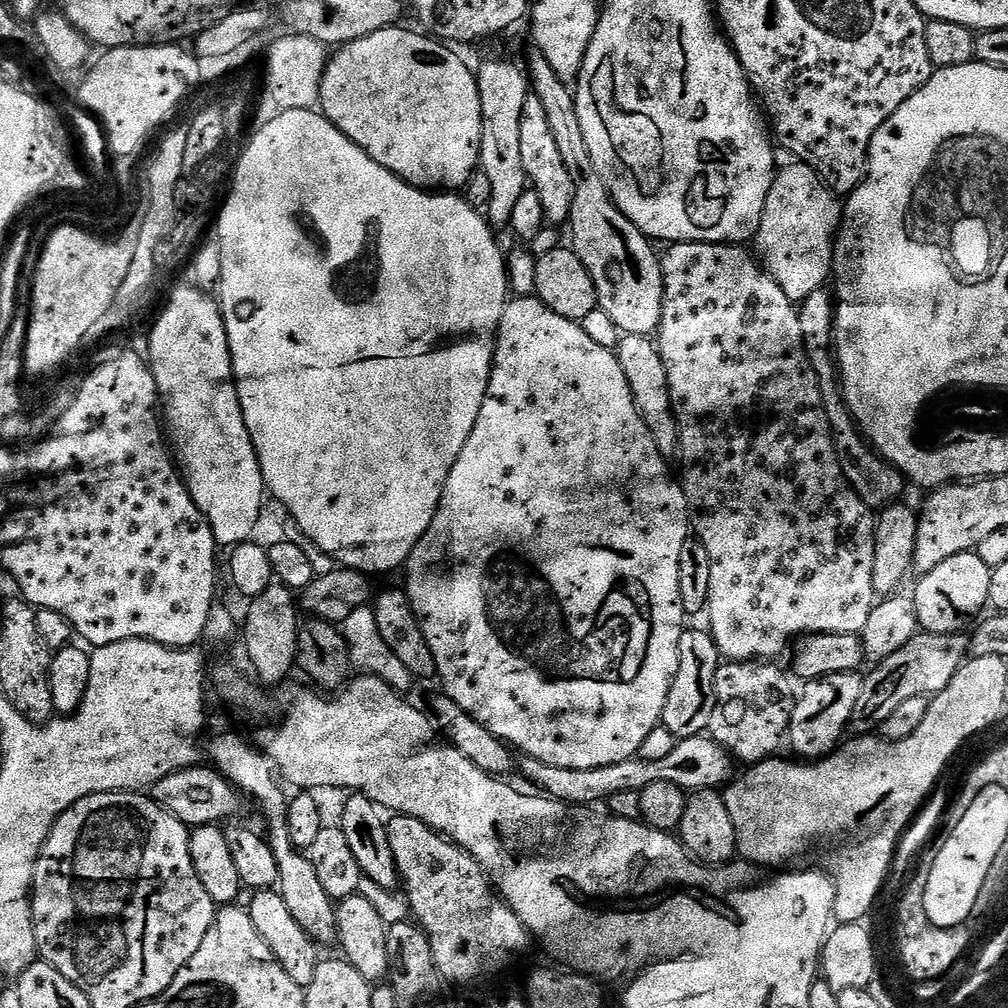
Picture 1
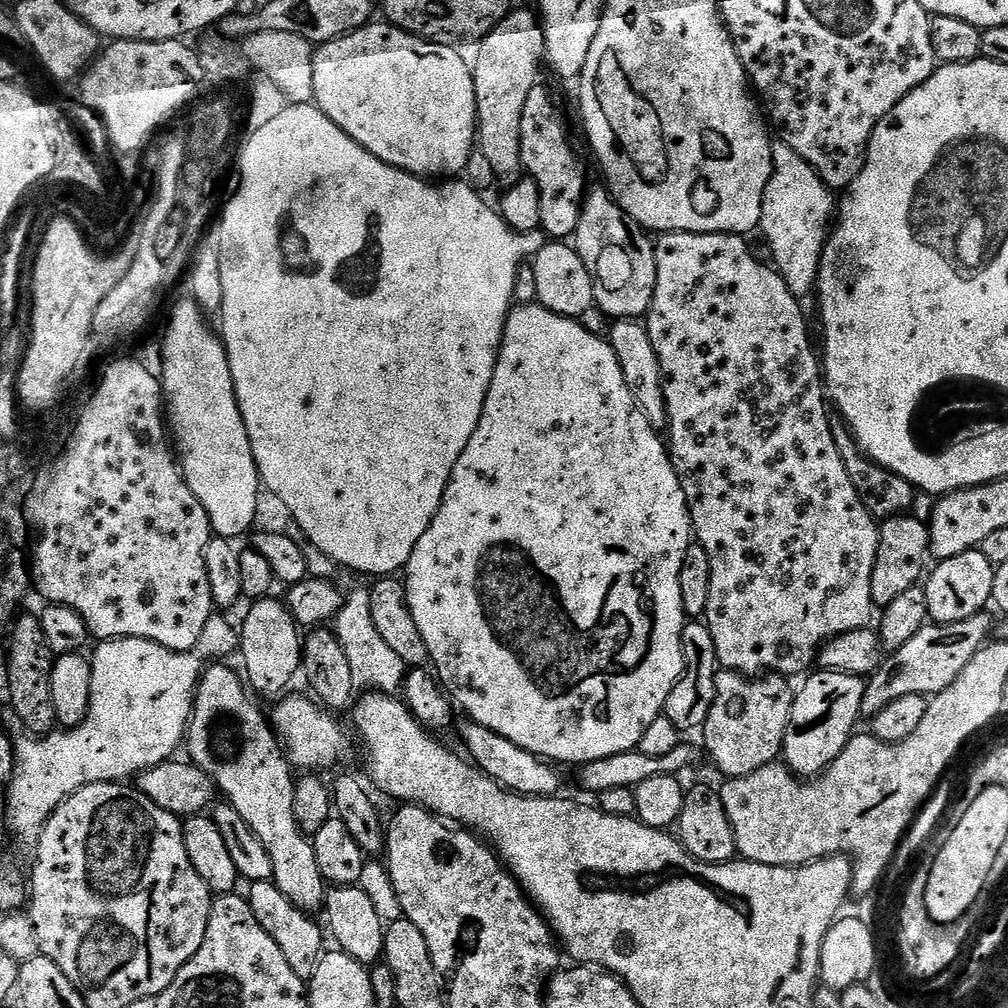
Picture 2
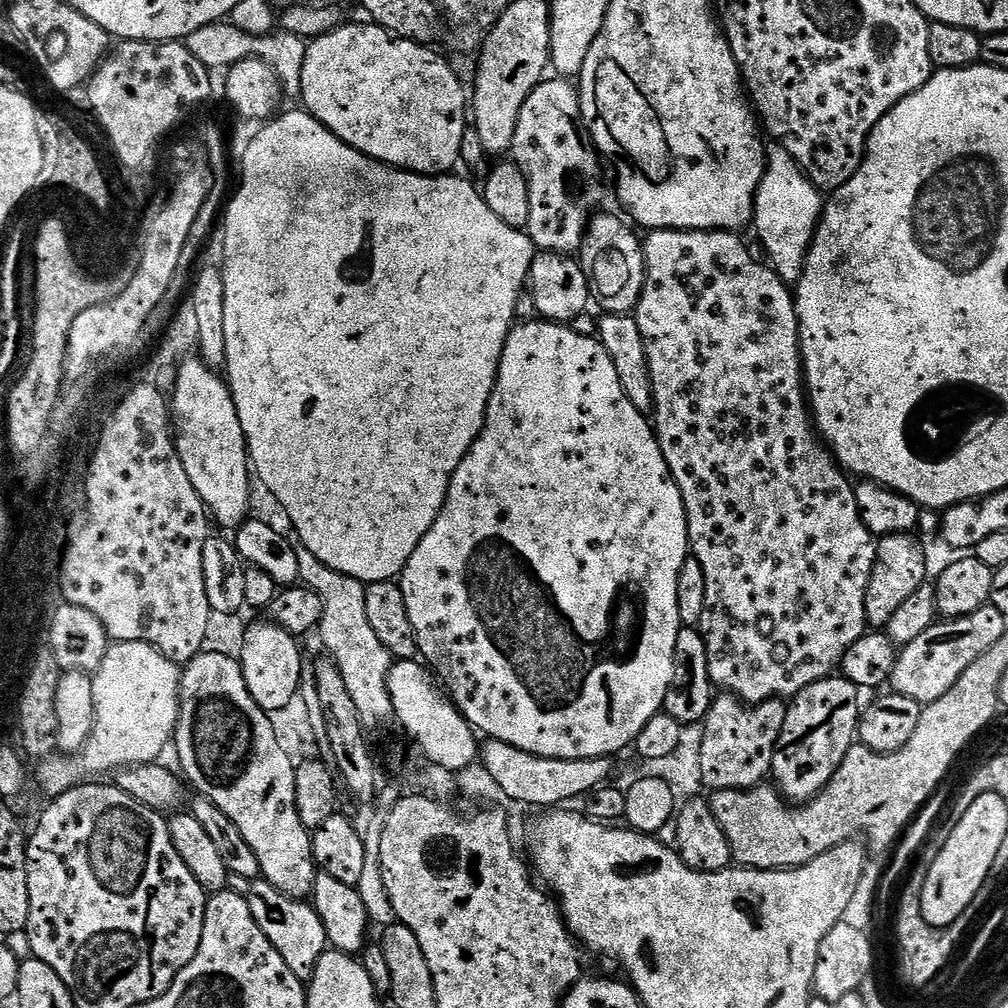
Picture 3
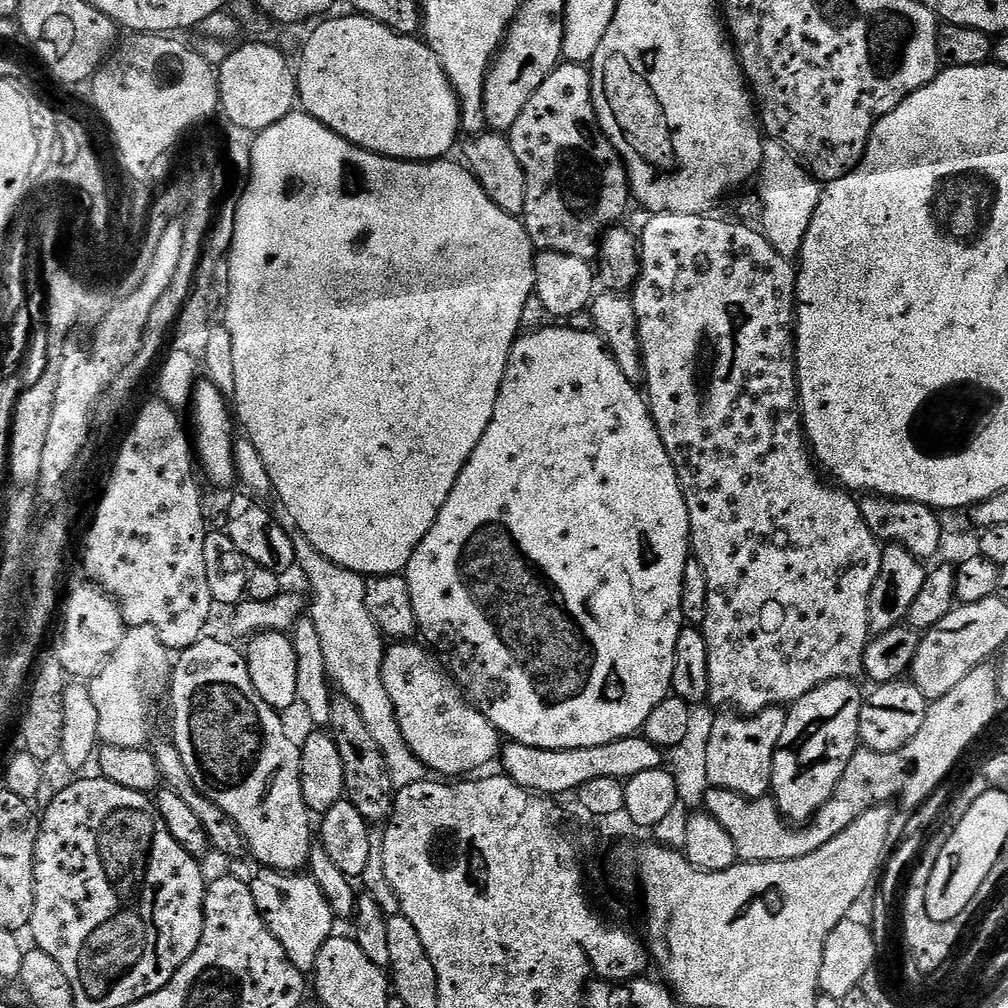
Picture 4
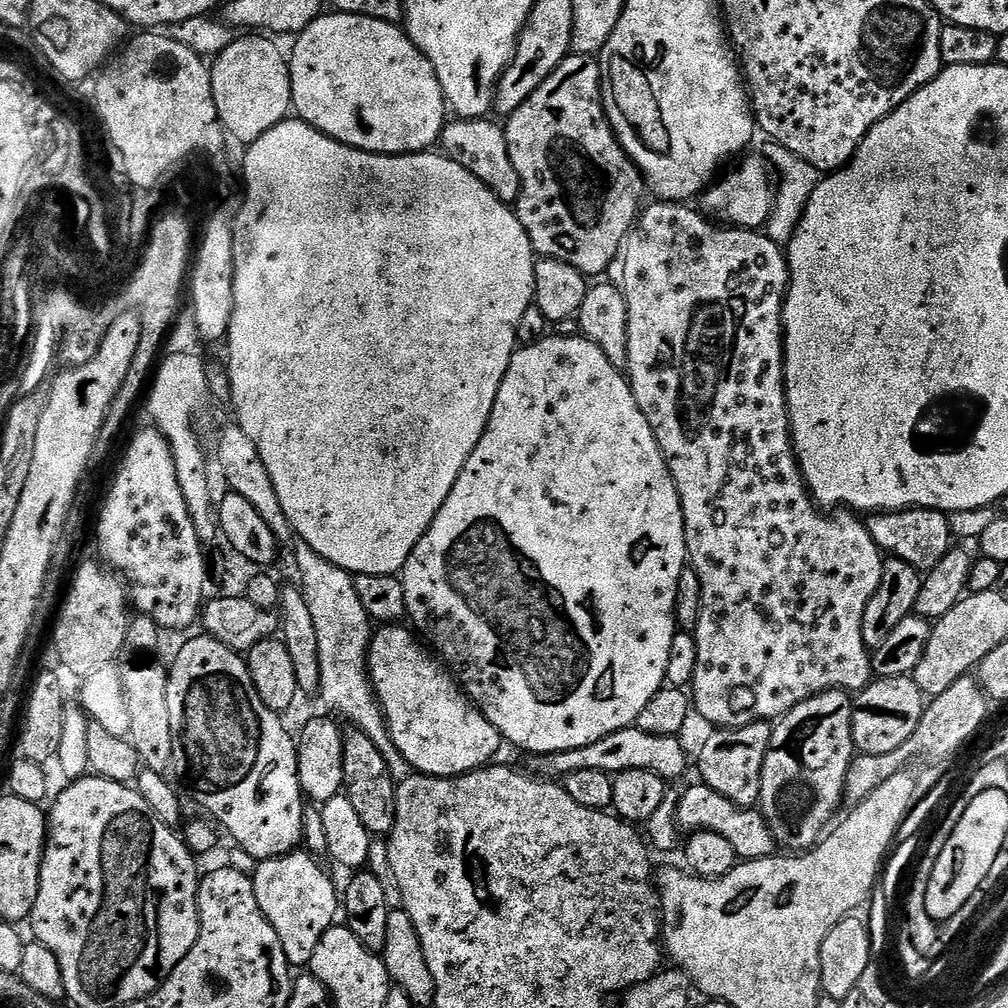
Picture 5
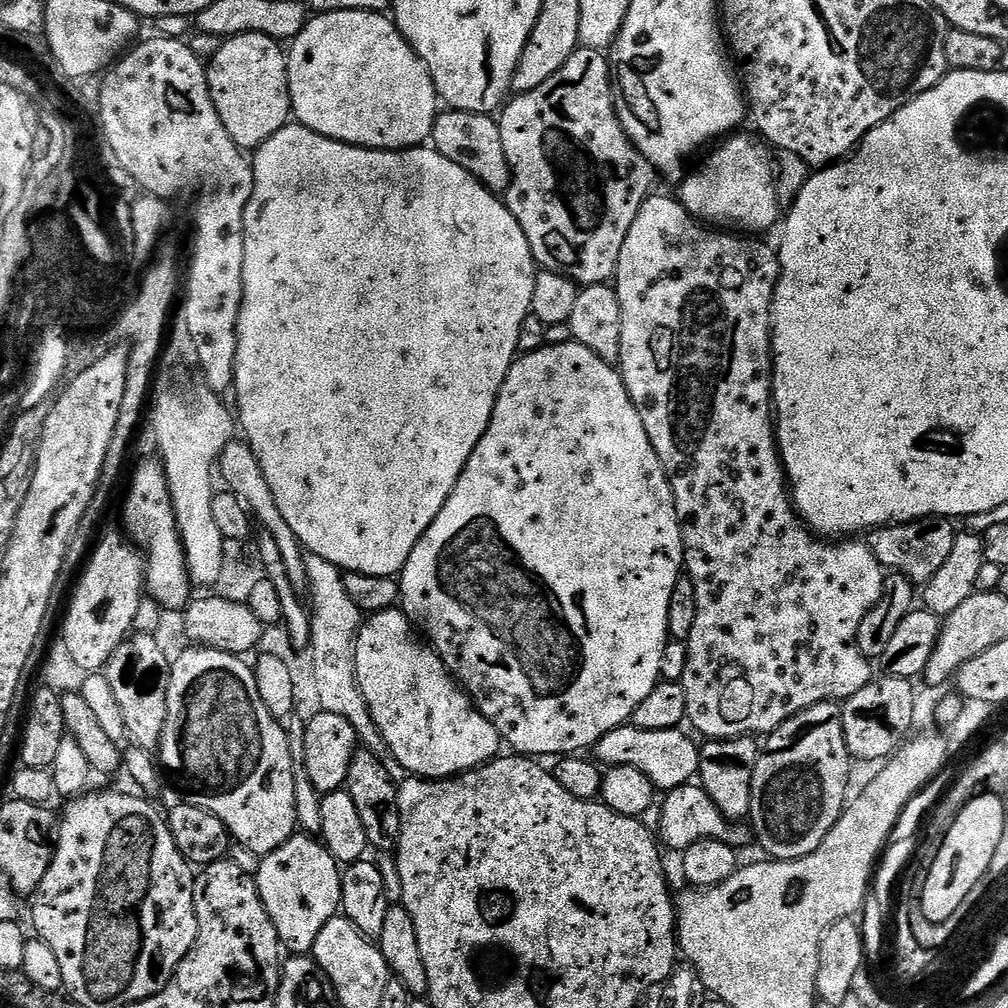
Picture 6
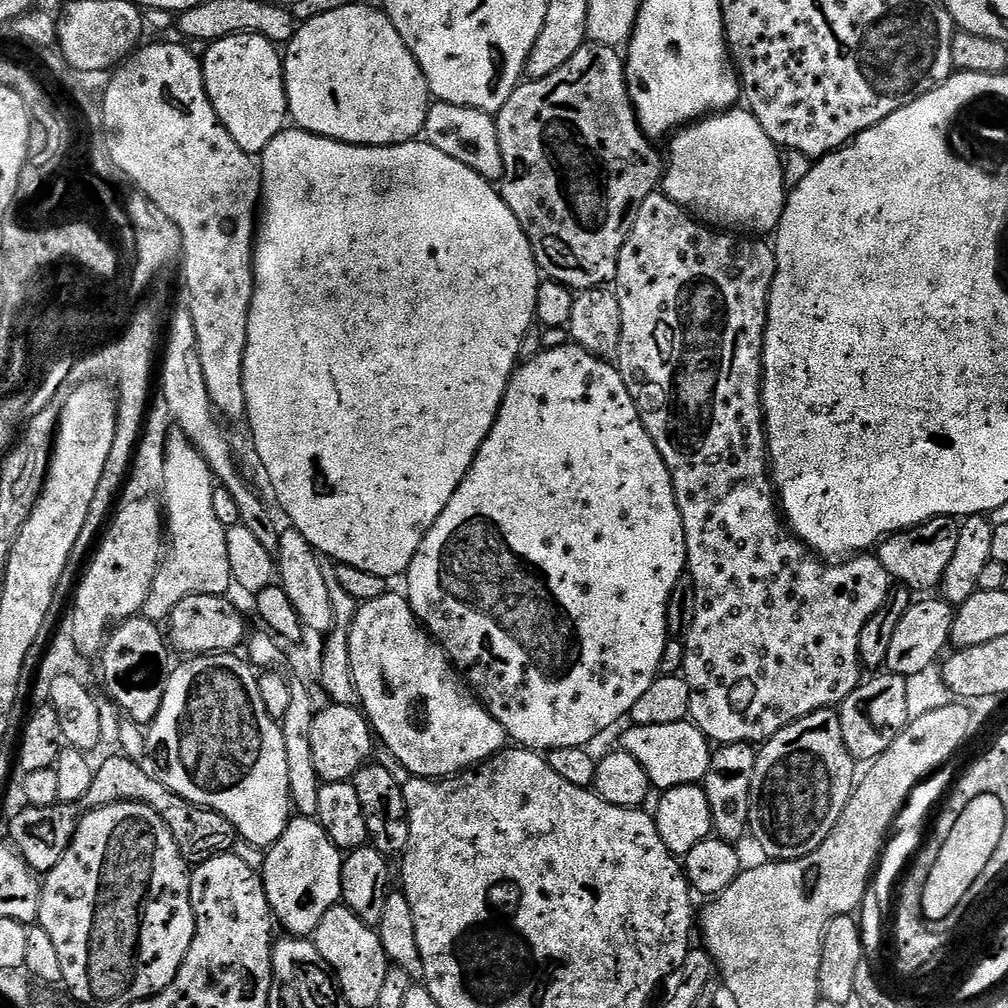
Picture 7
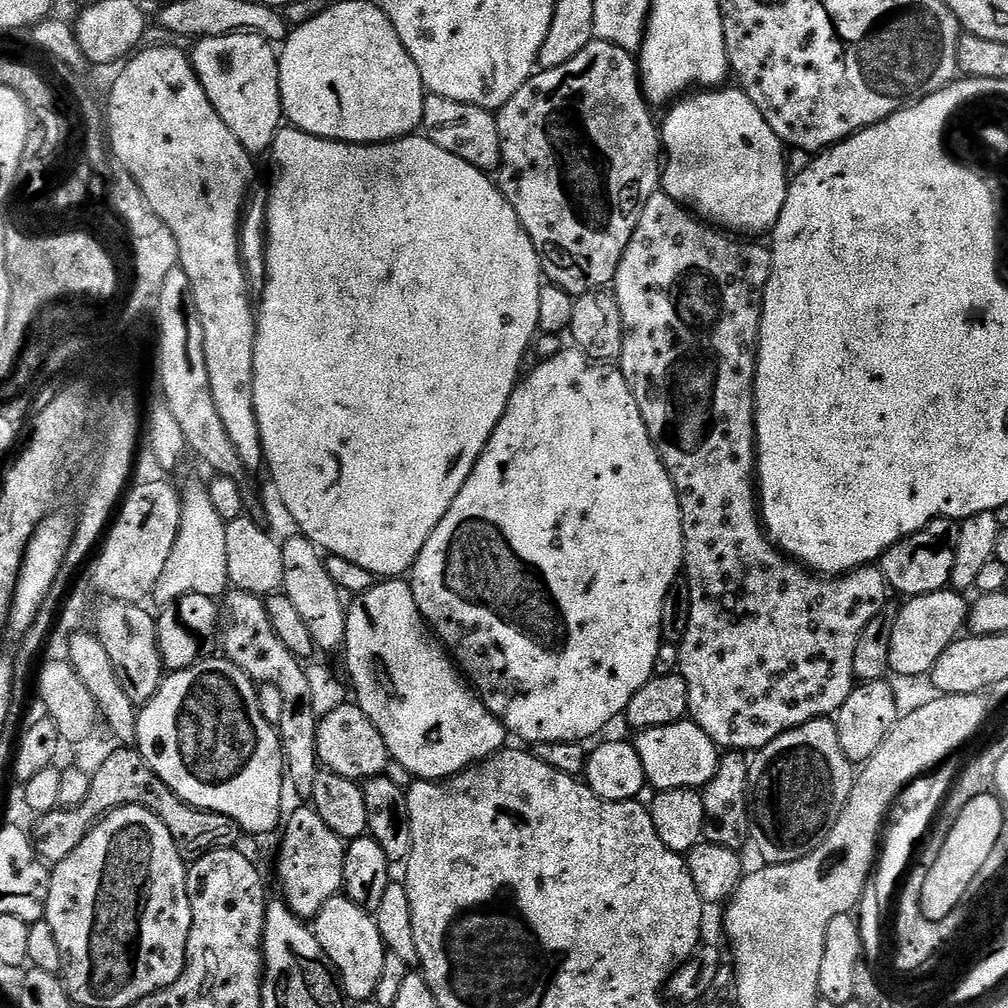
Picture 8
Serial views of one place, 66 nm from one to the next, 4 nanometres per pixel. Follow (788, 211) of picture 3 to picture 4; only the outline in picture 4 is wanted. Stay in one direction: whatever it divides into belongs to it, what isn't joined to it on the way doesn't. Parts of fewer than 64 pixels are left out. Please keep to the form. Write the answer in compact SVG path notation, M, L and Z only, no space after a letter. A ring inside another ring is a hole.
M771 138L764 141L762 162L758 173L759 180L758 195L761 210L758 224L764 237L780 256L799 257L804 235L810 226L810 218L820 201L821 185L784 145Z

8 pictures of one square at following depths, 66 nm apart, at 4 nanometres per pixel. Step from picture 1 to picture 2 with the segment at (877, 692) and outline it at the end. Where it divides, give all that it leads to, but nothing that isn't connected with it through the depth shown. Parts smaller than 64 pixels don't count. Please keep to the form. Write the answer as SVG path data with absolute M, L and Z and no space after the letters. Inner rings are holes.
M987 611L979 612L974 618L966 618L966 622L954 622L953 624L927 623L902 650L891 653L881 663L880 668L872 673L864 689L861 717L871 718L880 710L890 706L894 698L906 698L907 696L922 696L931 698L937 692L946 690L962 670L966 670L966 662L978 654L978 650L989 643L994 632L994 620L988 617Z

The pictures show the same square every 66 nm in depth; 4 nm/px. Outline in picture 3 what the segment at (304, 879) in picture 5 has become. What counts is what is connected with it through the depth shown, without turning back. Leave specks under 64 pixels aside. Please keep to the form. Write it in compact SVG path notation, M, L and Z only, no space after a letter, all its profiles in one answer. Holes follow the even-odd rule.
M263 878L257 879L251 888L252 892L247 893L248 905L262 934L266 934L266 938L270 938L274 950L278 950L278 954L282 954L282 960L286 962L286 966L290 966L290 970L294 970L294 974L299 980L305 982L311 980L314 970L318 966L318 958L322 958L322 954L329 951L330 948L326 926L322 922L322 918L316 913L316 909L311 903L280 892Z

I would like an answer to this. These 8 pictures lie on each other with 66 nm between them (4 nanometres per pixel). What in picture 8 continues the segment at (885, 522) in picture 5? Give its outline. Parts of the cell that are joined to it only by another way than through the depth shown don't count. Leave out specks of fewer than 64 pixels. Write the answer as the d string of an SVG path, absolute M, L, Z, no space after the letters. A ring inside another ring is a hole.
M947 518L932 520L922 530L902 538L886 549L878 561L878 567L888 580L889 589L893 593L901 592L904 598L945 591L952 582L959 529L957 521Z

